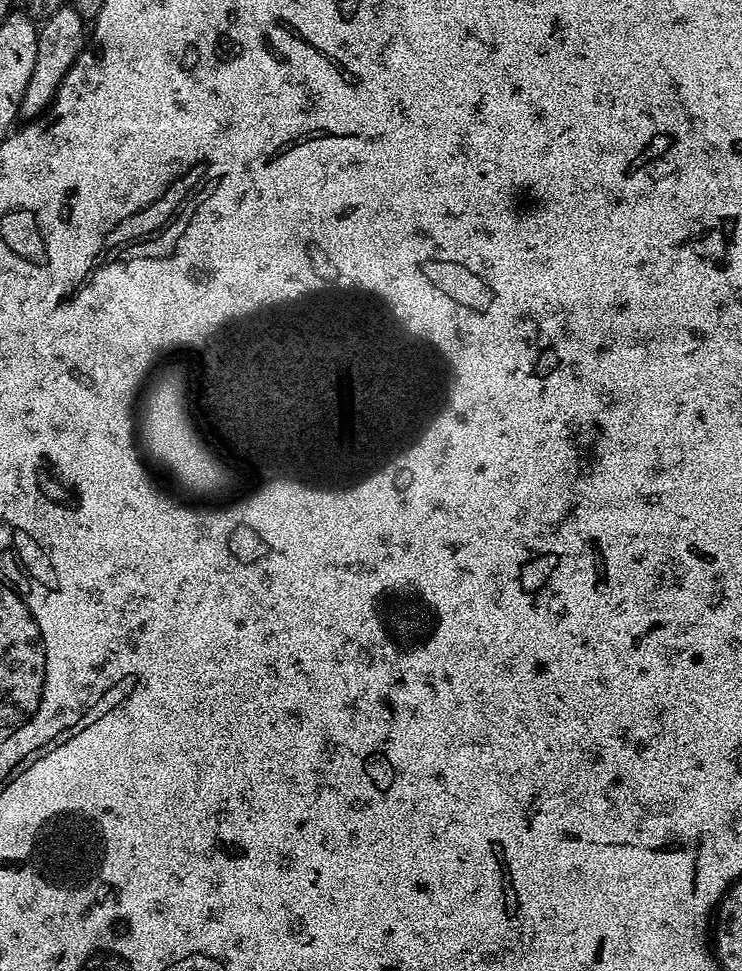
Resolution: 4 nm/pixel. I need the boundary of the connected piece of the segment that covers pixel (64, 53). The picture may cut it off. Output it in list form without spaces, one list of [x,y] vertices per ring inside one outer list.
[[[73,6],[60,8],[47,17],[39,25],[38,55],[34,58],[34,74],[30,74],[30,86],[26,86],[26,94],[20,103],[20,116],[25,121],[31,122],[41,114],[47,113],[56,92],[62,86],[62,78],[74,66],[74,62],[86,47],[85,17]]]

